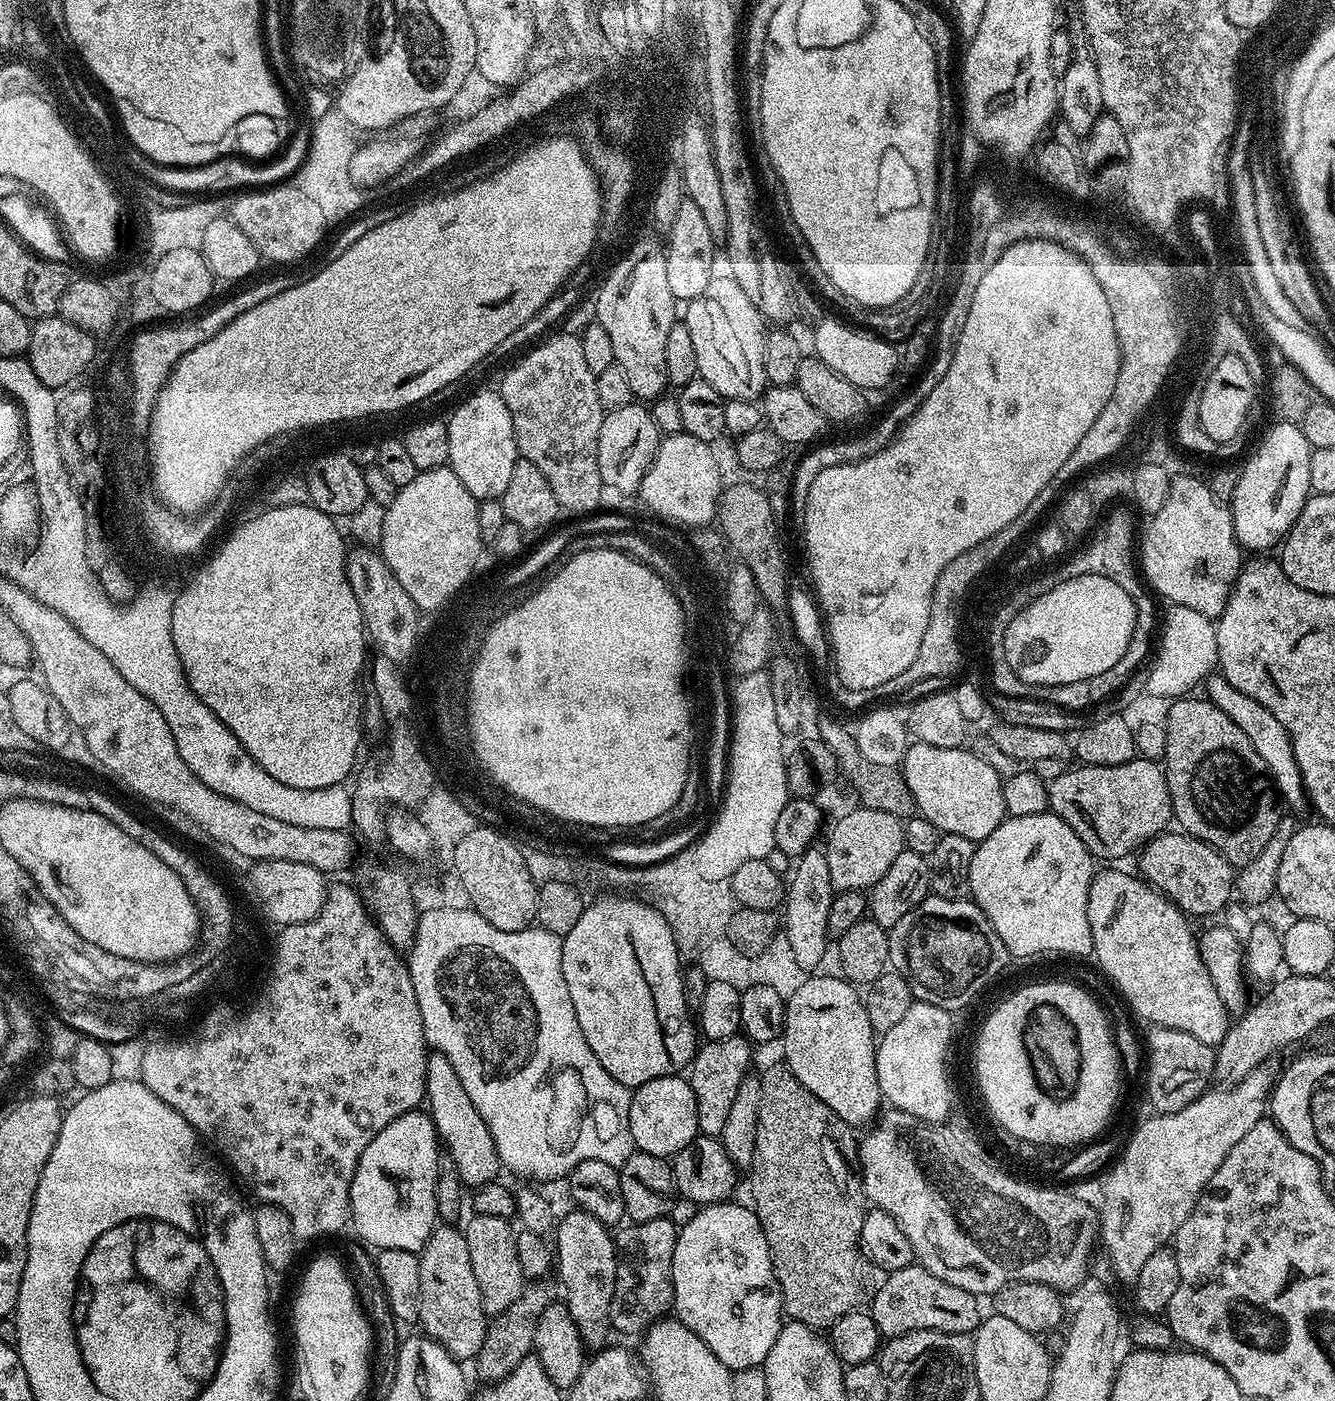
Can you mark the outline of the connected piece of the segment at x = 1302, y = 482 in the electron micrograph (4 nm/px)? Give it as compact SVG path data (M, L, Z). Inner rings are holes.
M1276 422L1276 425L1264 436L1264 441L1256 448L1256 453L1239 469L1238 486L1230 501L1232 521L1236 531L1236 541L1241 549L1252 551L1252 554L1264 554L1267 548L1275 549L1287 536L1294 522L1302 514L1312 487L1310 486L1310 454L1312 448L1306 442L1304 431L1295 424Z

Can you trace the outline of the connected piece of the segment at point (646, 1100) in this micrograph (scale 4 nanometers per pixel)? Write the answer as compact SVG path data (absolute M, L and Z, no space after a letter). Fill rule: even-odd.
M680 1074L654 1078L635 1089L628 1117L633 1145L639 1151L655 1156L675 1158L681 1150L690 1146L700 1132L694 1090L691 1083Z

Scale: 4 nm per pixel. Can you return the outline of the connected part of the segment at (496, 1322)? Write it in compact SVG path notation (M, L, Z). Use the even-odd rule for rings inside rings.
M541 1278L535 1282L525 1283L522 1294L514 1301L510 1310L502 1310L502 1314L491 1317L486 1342L482 1342L482 1350L478 1350L474 1367L484 1382L495 1382L506 1378L522 1362L522 1358L533 1355L534 1330L538 1330L538 1318L542 1318L546 1306L550 1306L556 1299L556 1292L548 1285L547 1279Z

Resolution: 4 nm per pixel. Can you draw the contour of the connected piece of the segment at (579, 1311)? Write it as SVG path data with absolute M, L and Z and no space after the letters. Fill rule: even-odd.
M573 1210L554 1231L554 1264L560 1268L564 1288L568 1291L566 1303L580 1331L585 1349L599 1350L609 1343L610 1298L616 1285L616 1242L609 1225L598 1222L590 1213Z

